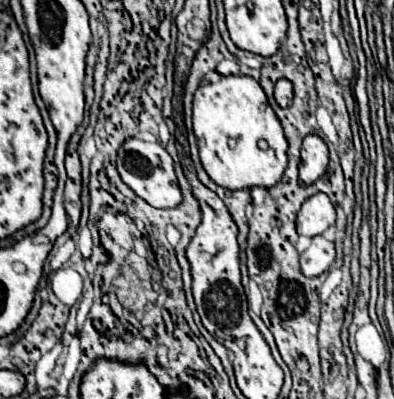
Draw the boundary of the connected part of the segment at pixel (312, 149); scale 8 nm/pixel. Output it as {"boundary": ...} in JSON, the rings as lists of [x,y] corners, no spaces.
{"boundary":[[[317,134],[305,136],[301,146],[301,166],[299,166],[301,182],[303,184],[315,182],[325,172],[327,162],[329,162],[329,154],[323,138]]]}

